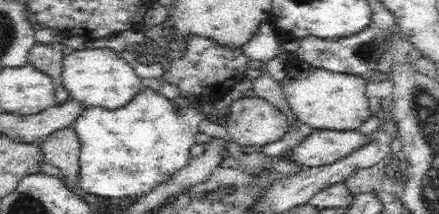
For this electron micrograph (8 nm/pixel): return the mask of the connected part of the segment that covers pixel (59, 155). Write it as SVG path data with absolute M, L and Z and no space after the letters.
M73 127L57 130L41 142L44 161L59 168L68 179L77 179L79 174L80 148Z

